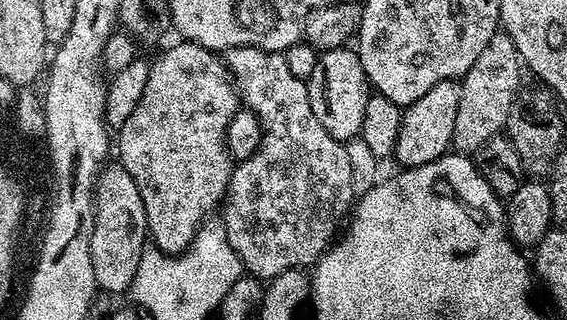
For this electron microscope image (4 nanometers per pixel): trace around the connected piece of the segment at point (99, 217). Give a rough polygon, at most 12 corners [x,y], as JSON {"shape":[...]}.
{"shape":[[120,163],[100,170],[89,255],[96,288],[133,286],[147,215]]}

